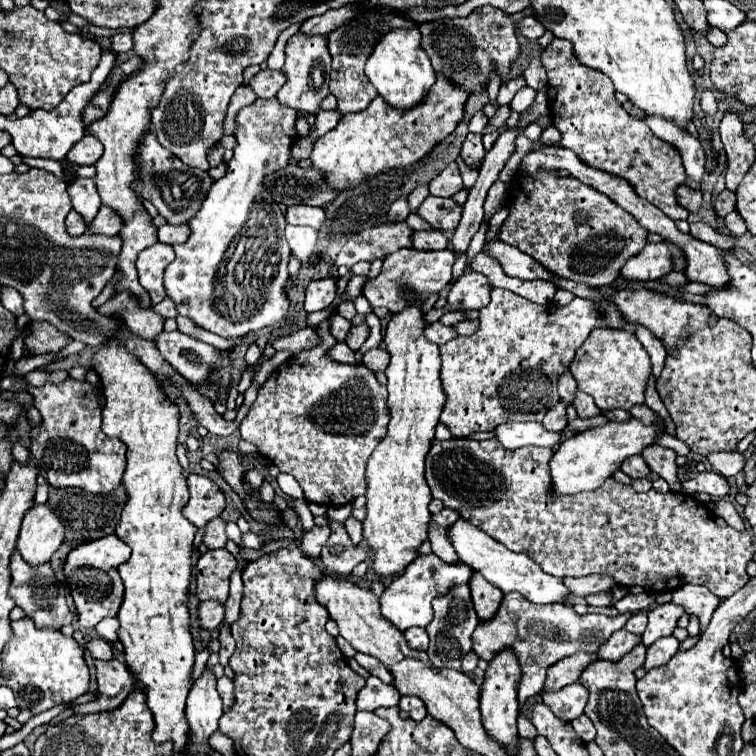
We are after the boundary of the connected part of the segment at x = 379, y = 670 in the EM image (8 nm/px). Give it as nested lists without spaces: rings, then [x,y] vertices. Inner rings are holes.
[[[356,654],[356,658],[354,658],[362,668],[366,668],[372,676],[378,676],[382,682],[392,682],[392,674],[388,672],[388,668],[378,660],[378,658],[374,658],[374,656],[368,656],[368,654]]]

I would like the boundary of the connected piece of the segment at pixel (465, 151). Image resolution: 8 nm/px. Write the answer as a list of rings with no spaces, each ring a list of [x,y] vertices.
[[[468,132],[460,156],[462,156],[470,166],[476,166],[478,162],[484,160],[484,154],[486,154],[486,150],[484,150],[484,146],[482,146],[482,134]]]

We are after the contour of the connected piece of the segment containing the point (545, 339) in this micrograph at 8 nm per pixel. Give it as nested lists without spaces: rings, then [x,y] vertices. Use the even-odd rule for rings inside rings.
[[[480,252],[472,264],[472,268],[488,276],[490,286],[496,288],[492,290],[490,304],[480,310],[478,330],[472,336],[458,336],[440,346],[440,380],[446,394],[440,422],[446,424],[456,438],[478,430],[490,432],[504,422],[540,422],[548,408],[560,402],[560,374],[568,370],[576,350],[596,324],[602,324],[590,300],[574,298],[566,306],[552,304],[556,286],[548,280],[512,278],[502,270],[498,260],[484,252]]]

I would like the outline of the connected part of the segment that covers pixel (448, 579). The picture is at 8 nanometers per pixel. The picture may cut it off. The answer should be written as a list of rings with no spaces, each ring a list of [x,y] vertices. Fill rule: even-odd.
[[[436,554],[418,556],[412,562],[412,566],[408,566],[404,570],[404,574],[394,578],[386,586],[384,594],[380,596],[382,614],[384,614],[384,618],[388,618],[402,632],[410,626],[428,626],[430,620],[432,620],[432,600],[444,596],[454,586],[470,584],[472,576],[474,576],[474,570],[470,566],[466,566],[464,562],[448,564],[448,562],[440,560]]]

